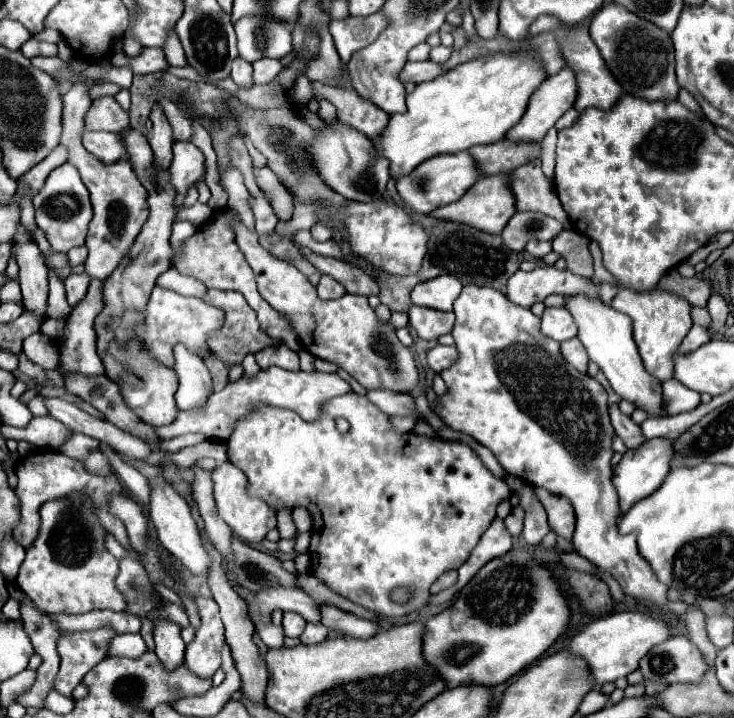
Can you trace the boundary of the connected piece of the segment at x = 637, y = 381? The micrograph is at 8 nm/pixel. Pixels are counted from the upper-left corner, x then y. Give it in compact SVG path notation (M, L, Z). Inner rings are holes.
M584 294L566 296L564 306L576 318L578 338L584 344L590 360L600 366L600 370L606 374L608 382L612 384L614 392L620 394L620 398L634 402L638 408L646 410L648 414L662 416L662 384L656 382L656 378L652 378L642 366L642 358L638 356L638 348L632 338L632 318L600 302L598 298L590 298Z

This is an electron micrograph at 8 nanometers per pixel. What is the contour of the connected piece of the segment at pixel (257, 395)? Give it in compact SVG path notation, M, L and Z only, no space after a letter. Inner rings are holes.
M270 366L266 370L260 370L256 376L242 376L240 380L228 382L220 392L214 392L208 398L208 404L200 410L200 412L180 412L176 422L172 426L162 426L162 428L154 428L162 438L174 438L180 434L204 434L210 440L220 440L226 442L236 420L240 416L244 416L248 412L250 406L256 406L258 402L266 402L272 404L276 408L288 408L294 410L296 414L300 414L304 420L314 422L316 416L320 414L320 404L340 396L340 394L348 394L352 388L338 376L338 374L326 374L326 372L290 372L284 368L276 368Z

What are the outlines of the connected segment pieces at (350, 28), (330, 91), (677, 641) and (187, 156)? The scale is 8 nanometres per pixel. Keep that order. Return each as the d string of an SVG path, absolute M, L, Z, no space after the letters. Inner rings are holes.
M380 10L380 12L370 14L366 18L348 16L344 20L330 20L328 30L334 38L340 60L346 64L350 60L348 56L352 56L354 52L370 46L386 26L388 26L388 18Z
M314 84L314 90L336 106L340 122L364 132L372 142L380 140L390 118L388 114L384 114L372 102L360 98L354 90L338 90L324 84Z
M672 636L668 642L654 646L648 656L640 660L640 672L646 680L656 684L700 682L708 664L696 646L686 636Z
M174 142L174 160L170 166L176 188L176 208L182 206L186 190L206 174L204 154L192 142Z

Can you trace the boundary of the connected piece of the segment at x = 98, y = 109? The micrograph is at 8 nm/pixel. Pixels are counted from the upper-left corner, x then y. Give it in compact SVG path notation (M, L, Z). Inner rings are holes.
M106 96L94 100L90 110L84 116L86 130L106 130L106 132L120 132L128 128L130 118L124 112L113 96Z

